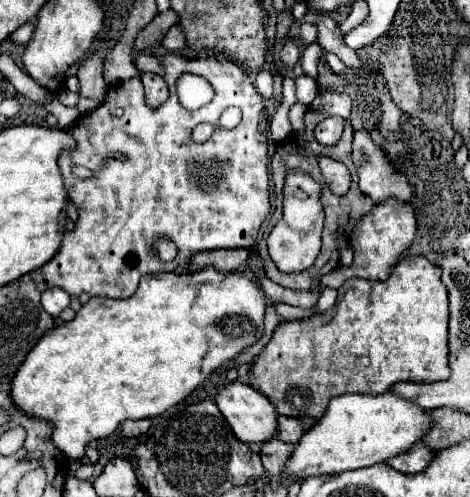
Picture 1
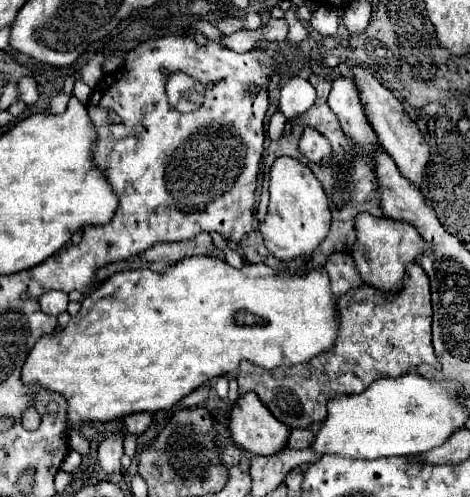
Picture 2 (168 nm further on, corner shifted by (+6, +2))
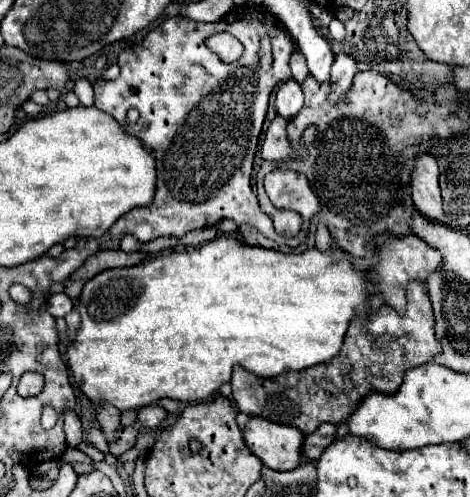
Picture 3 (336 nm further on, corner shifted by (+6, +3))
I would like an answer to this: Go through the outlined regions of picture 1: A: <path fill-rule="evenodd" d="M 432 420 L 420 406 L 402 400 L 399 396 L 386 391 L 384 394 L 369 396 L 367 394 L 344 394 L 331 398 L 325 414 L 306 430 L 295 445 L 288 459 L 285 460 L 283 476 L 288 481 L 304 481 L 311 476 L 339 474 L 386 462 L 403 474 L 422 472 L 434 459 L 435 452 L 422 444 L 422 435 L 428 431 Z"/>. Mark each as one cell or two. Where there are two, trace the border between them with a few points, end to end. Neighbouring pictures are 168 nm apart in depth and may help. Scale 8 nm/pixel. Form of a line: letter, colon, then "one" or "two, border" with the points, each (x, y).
A: two, border (420, 441), (416, 441), (408, 449), (392, 455), (385, 461)

